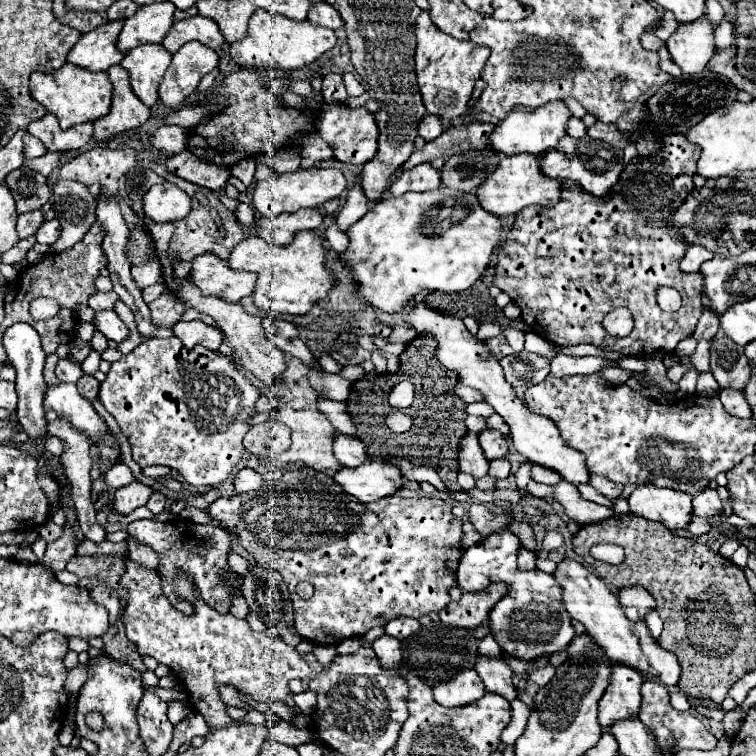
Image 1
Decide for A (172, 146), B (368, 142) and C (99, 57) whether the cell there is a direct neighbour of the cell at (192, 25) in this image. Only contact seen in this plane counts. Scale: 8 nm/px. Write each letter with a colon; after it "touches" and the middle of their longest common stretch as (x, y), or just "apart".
A: apart
B: apart
C: apart

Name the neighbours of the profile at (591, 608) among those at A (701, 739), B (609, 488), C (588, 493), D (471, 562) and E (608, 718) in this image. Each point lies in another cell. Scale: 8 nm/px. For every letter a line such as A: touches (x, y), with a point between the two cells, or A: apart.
A: touches (658, 681)
B: apart
C: apart
D: touches (561, 596)
E: touches (628, 665)

